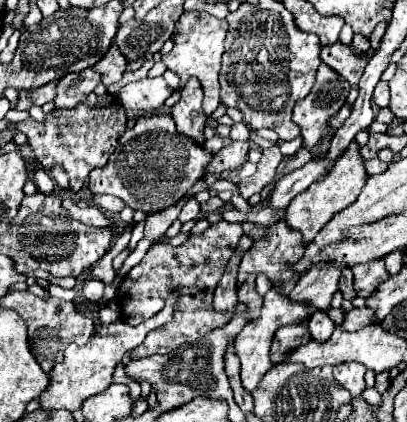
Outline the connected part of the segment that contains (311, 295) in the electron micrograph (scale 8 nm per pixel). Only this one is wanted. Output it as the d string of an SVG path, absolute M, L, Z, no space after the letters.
M318 262L310 270L306 270L294 290L290 292L292 300L310 302L312 312L330 308L332 294L338 290L338 280L342 274L342 266L330 266L328 262Z

